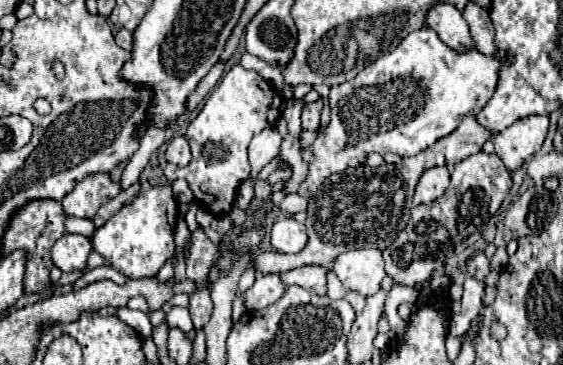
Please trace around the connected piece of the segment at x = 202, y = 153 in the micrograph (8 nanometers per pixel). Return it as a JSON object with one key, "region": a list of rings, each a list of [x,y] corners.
{"region":[[[239,64],[231,66],[221,76],[219,84],[211,90],[203,110],[187,126],[185,138],[191,144],[193,160],[185,168],[167,164],[167,180],[185,178],[201,208],[219,216],[227,214],[233,208],[235,192],[241,180],[245,180],[251,172],[247,146],[255,134],[269,126],[275,126],[277,118],[281,116],[281,102],[281,94],[257,72],[245,70]]]}

